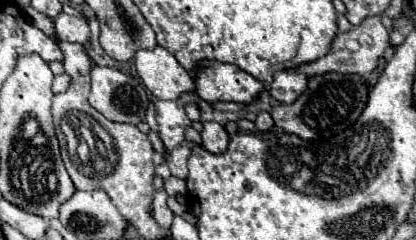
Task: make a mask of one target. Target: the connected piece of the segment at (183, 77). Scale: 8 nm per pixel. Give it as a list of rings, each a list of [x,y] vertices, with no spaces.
[[[162,46],[154,50],[138,50],[134,56],[136,70],[146,88],[162,100],[176,100],[184,92],[194,92],[192,76]]]

